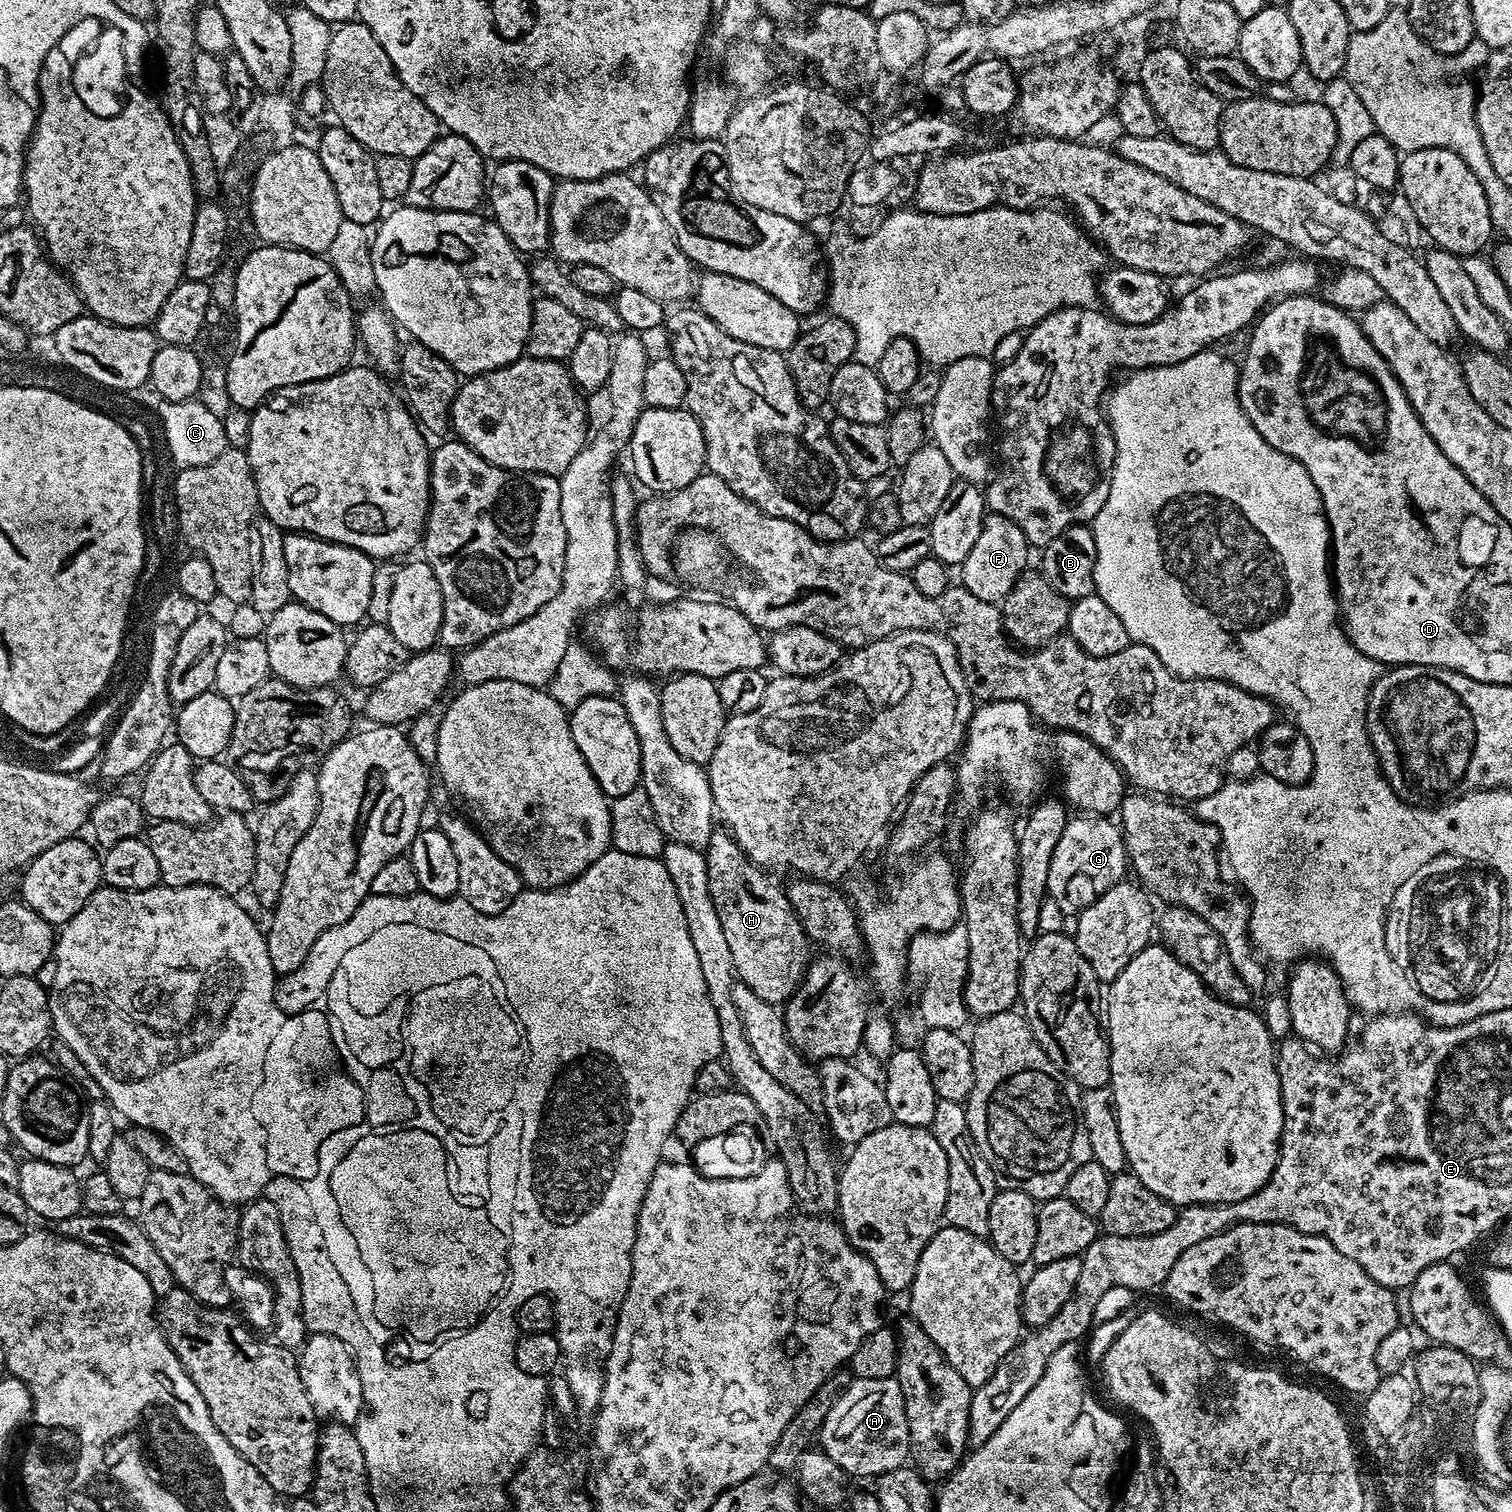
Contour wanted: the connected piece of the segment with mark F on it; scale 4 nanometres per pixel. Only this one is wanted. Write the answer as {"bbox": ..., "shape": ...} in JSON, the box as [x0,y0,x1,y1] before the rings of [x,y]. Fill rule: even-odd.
{"bbox":[959,514,1030,602],"shape":[[[988,514],[984,517],[984,525],[978,534],[978,542],[974,542],[974,550],[964,559],[959,569],[962,579],[962,586],[974,598],[982,598],[993,602],[1003,601],[1004,597],[1010,594],[1019,576],[1029,567],[1028,552],[1030,545],[1026,534],[1010,522],[1010,518]]]}

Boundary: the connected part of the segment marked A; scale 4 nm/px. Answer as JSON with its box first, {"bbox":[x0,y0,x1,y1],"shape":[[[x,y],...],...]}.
{"bbox":[818,1376,909,1478],"shape":[[[892,1376],[853,1379],[826,1414],[818,1431],[818,1448],[834,1458],[834,1462],[852,1478],[875,1478],[905,1467],[909,1459],[908,1428],[898,1380]]]}

